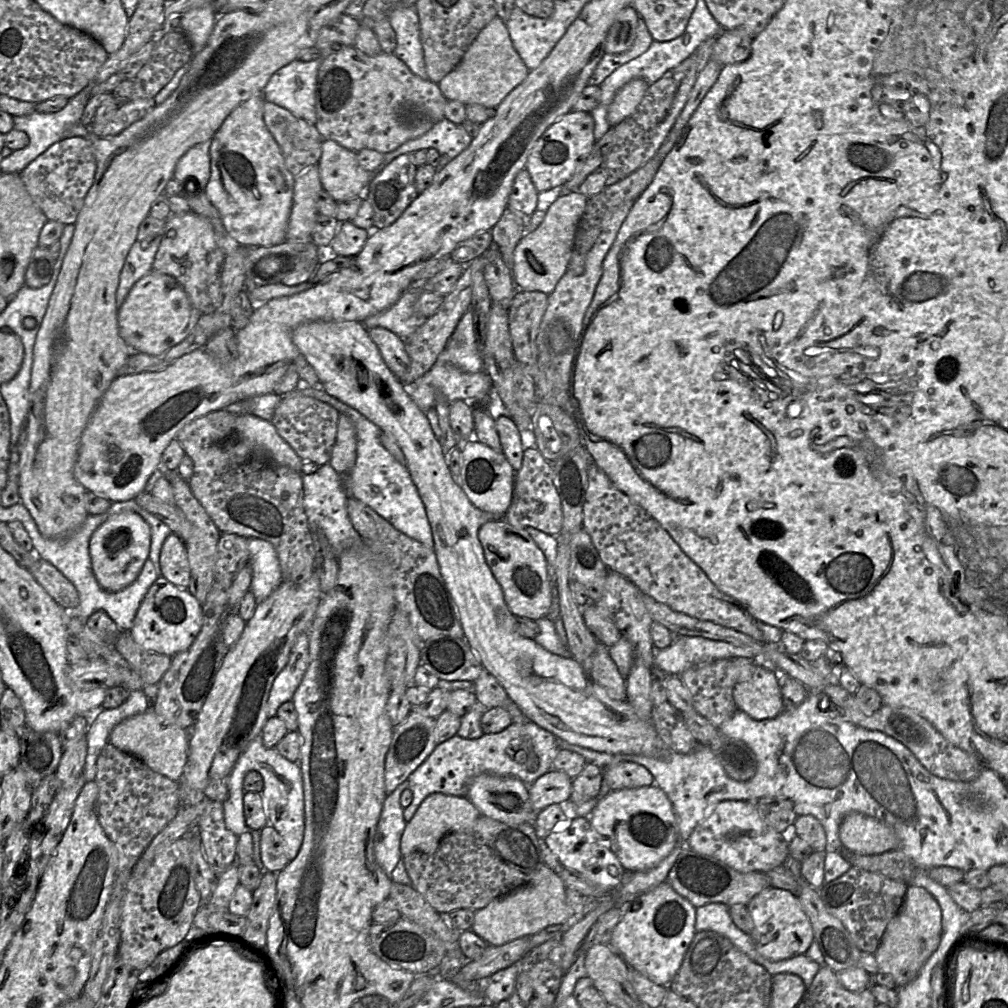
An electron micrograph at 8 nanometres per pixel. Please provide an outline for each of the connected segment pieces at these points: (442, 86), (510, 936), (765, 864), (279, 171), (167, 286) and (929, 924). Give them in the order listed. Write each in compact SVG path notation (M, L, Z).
M497 16L479 32L459 65L437 85L447 101L496 109L527 78L529 72L512 44L506 23Z
M545 865L529 883L477 910L472 930L489 945L504 945L537 934L548 926L563 924L574 915L567 903L566 887L562 879Z
M723 800L716 804L694 828L687 846L742 873L767 873L790 858L789 843L763 820L754 801Z
M260 92L241 103L224 120L210 145L211 175L205 194L218 210L228 234L245 247L267 247L283 243L293 204L295 177L287 169L283 154L264 122L265 101Z
M151 272L133 286L118 308L119 332L131 351L159 355L181 343L192 332L201 315L174 277Z
M908 885L901 908L888 923L874 953L880 972L891 974L897 987L912 981L938 949L942 934L942 910L925 888Z

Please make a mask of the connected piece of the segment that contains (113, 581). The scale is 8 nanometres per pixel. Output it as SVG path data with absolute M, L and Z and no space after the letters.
M124 511L109 517L92 534L89 554L94 576L102 589L118 592L132 584L149 558L151 529L137 513Z

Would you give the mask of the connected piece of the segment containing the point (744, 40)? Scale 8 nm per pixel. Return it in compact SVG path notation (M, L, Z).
M744 29L724 30L717 36L710 59L725 65L747 60L753 39Z

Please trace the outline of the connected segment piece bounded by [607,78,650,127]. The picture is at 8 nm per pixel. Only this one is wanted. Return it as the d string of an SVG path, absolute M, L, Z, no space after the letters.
M636 78L629 81L617 92L608 107L607 119L610 126L620 124L637 110L649 85L644 79Z

